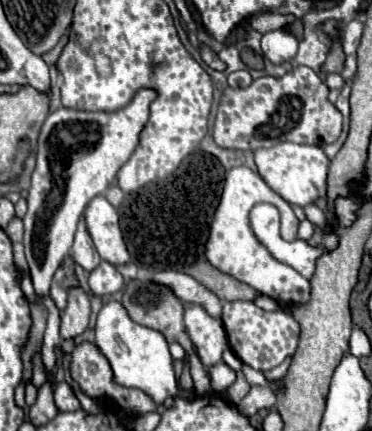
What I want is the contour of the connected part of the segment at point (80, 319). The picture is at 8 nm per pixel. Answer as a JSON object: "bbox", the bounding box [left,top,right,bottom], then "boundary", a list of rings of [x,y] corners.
{"bbox":[60,288,90,340],"boundary":[[[74,288],[68,294],[68,306],[62,312],[62,324],[60,324],[60,336],[64,340],[76,340],[86,328],[88,328],[88,316],[90,316],[90,298],[82,288]]]}

